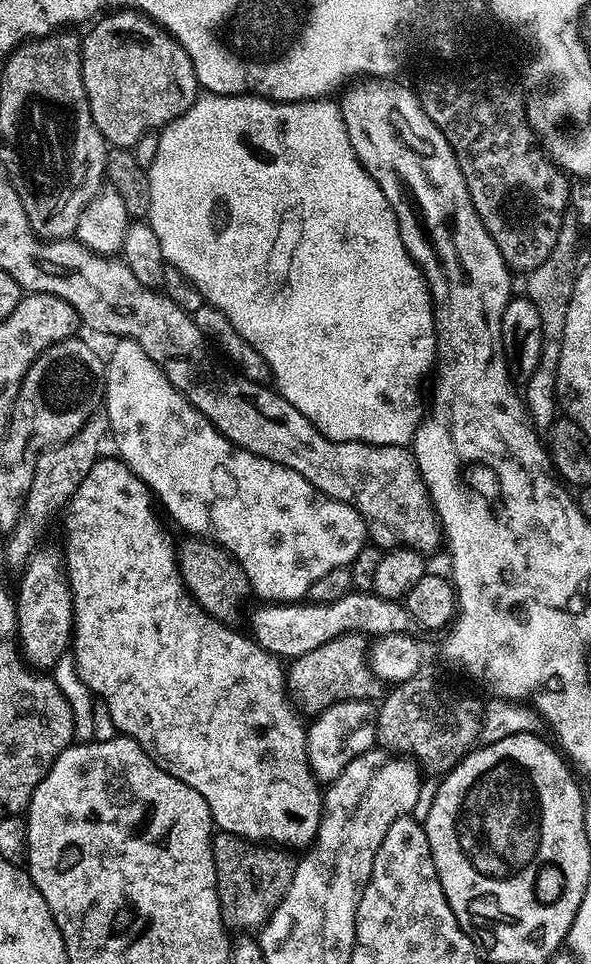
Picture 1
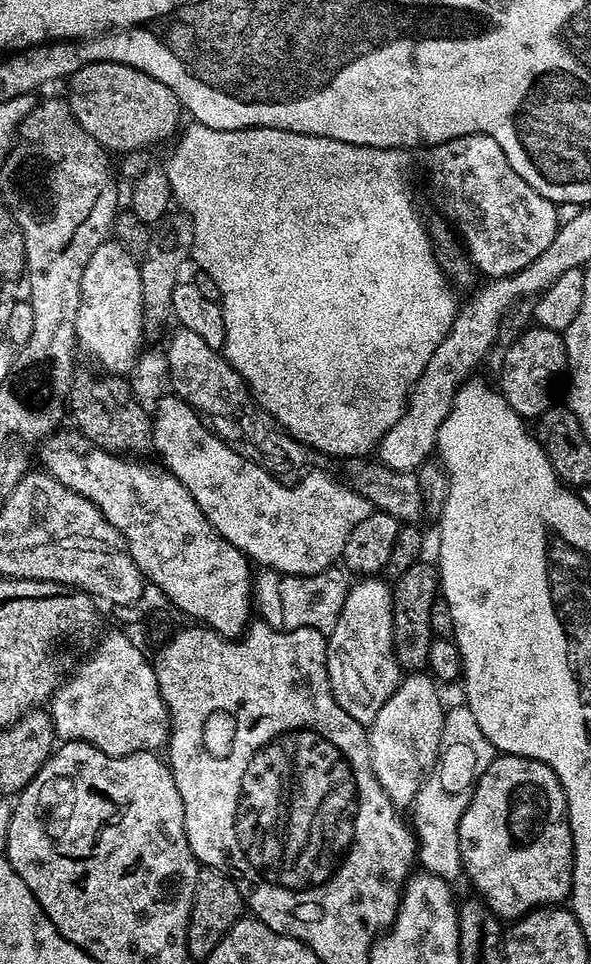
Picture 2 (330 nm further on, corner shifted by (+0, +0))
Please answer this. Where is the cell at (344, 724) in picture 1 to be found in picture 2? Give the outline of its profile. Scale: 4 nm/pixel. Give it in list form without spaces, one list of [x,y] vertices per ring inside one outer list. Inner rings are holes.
[[[360,578],[355,583],[349,587],[337,625],[326,636],[328,677],[338,706],[368,726],[400,687],[402,669],[392,649],[391,587],[380,578]]]

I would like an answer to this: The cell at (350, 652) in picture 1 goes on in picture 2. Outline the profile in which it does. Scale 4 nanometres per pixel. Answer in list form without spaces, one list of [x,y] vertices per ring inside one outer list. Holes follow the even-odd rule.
[[[421,562],[410,566],[391,585],[392,590],[392,649],[401,669],[408,674],[420,674],[428,667],[430,646],[434,639],[430,626],[430,606],[438,598],[440,573],[435,563]]]

